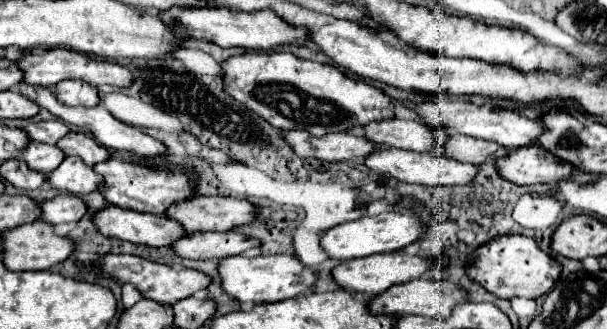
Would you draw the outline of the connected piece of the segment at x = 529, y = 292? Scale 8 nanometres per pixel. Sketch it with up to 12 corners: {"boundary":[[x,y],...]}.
{"boundary":[[532,238],[480,246],[466,276],[498,298],[540,298],[560,264]]}

